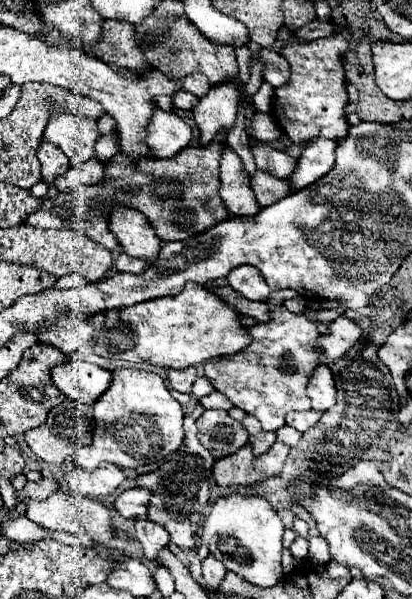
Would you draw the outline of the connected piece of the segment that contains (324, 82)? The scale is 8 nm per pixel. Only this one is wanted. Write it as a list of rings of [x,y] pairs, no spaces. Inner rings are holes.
[[[342,31],[338,35],[318,39],[314,43],[290,43],[282,49],[282,55],[292,67],[290,81],[276,89],[276,101],[272,107],[272,117],[278,121],[282,131],[292,139],[292,143],[308,143],[314,137],[344,139],[348,133],[346,121],[346,79],[342,75],[340,57],[348,51],[350,33]]]

